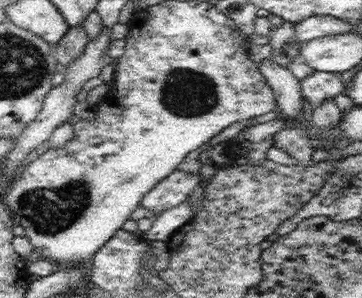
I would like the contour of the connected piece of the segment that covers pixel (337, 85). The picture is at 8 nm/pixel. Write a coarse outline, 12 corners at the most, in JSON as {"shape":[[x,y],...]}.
{"shape":[[314,71],[301,93],[314,109],[345,92],[334,73]]}

